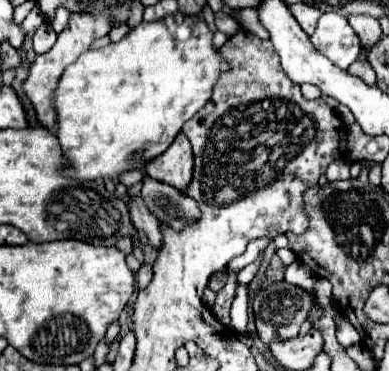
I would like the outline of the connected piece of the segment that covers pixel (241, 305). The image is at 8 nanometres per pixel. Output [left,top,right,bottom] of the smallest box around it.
[231,284,249,332]

